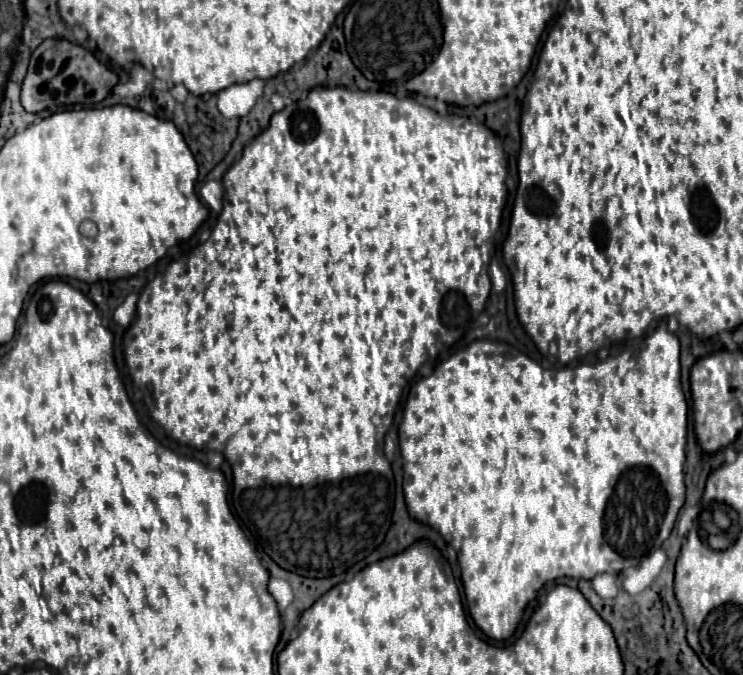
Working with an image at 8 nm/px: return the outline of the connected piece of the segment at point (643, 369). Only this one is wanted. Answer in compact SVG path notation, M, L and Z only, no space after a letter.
M660 326L654 334L650 334L646 340L644 340L644 348L640 350L640 354L636 358L630 358L628 360L628 354L620 354L620 356L610 356L606 362L598 362L598 364L578 364L574 368L562 368L562 370L544 370L538 362L534 362L532 358L528 358L527 355L511 351L509 345L497 344L497 342L491 340L478 340L478 342L472 342L468 348L452 354L448 360L444 360L442 364L436 366L436 370L432 372L432 376L428 378L422 378L420 382L416 382L412 388L410 388L410 394L408 394L408 400L406 400L406 406L404 406L404 418L402 418L402 424L400 424L400 452L402 452L402 460L404 460L404 496L406 496L406 506L408 506L408 512L410 512L410 518L422 522L422 524L428 524L432 528L436 528L442 538L450 544L453 548L456 548L458 552L458 564L460 564L460 570L462 570L462 584L464 584L464 594L466 594L466 602L468 602L468 612L474 620L474 624L492 640L496 642L504 642L508 640L520 620L522 620L522 614L526 610L526 606L536 598L536 594L540 592L540 588L550 582L550 580L556 580L556 578L562 578L562 576L570 576L570 578L586 578L586 580L592 580L594 576L598 574L604 574L604 572L610 572L610 574L620 574L624 570L628 570L630 566L638 566L642 562L642 558L646 554L650 554L654 548L660 548L664 544L664 540L670 536L672 528L674 528L674 522L676 522L676 516L682 508L682 498L686 498L686 486L684 486L684 462L686 462L686 424L688 424L688 404L686 404L686 398L684 398L684 392L682 392L682 384L680 384L680 342L674 334L670 334L664 326Z

